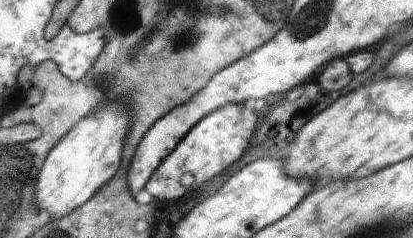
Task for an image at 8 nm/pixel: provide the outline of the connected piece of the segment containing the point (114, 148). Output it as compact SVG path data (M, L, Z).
M108 105L72 128L70 137L60 141L42 164L35 189L37 208L47 211L50 220L60 220L92 199L120 171L128 125L126 111L120 105Z

